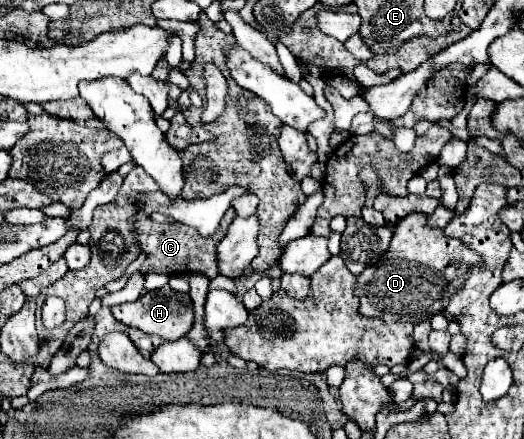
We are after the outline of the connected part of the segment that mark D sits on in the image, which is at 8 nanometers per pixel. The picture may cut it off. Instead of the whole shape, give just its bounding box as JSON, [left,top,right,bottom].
[355,214,481,322]

